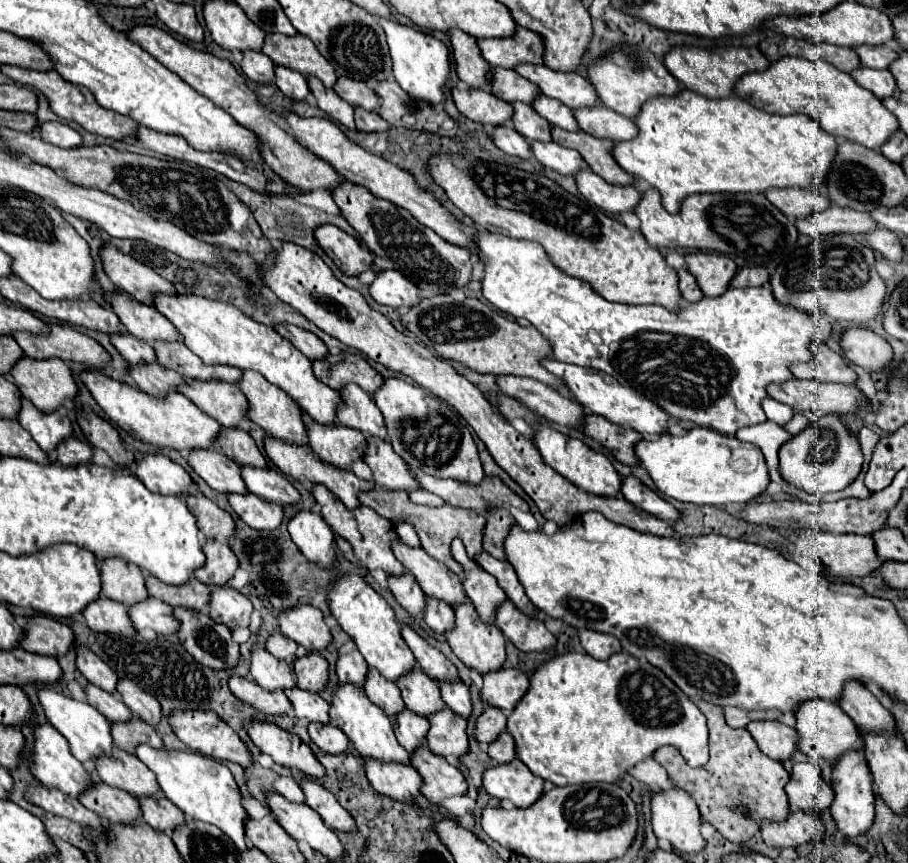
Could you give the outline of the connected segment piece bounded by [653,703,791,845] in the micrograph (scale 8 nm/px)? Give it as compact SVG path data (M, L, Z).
M697 703L707 717L709 727L709 761L703 767L691 769L675 747L665 745L655 751L653 759L667 769L671 783L689 793L705 821L709 821L731 843L747 843L759 837L763 821L787 821L791 815L785 785L789 773L779 761L769 759L759 751L755 739L745 729L731 729L725 723L723 709L711 703Z

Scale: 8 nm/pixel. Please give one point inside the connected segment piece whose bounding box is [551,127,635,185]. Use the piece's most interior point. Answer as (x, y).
(597, 152)

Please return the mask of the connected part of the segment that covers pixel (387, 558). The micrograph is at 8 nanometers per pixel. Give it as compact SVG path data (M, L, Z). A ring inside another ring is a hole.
M313 485L313 497L321 505L321 515L323 515L325 523L339 537L343 537L351 543L355 557L369 571L383 569L387 575L403 575L405 573L405 567L395 559L395 555L391 551L391 543L397 539L397 533L395 533L395 525L389 519L377 515L371 507L359 507L359 511L347 511L343 507L343 503L335 495L331 495L331 491L327 491L327 487L323 487L323 485Z

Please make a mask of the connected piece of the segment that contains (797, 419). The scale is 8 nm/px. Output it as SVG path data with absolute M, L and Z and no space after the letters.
M795 413L793 419L791 419L791 423L787 423L787 427L783 427L783 429L787 429L793 435L797 435L799 431L805 431L807 425L809 425L809 419L803 413Z

